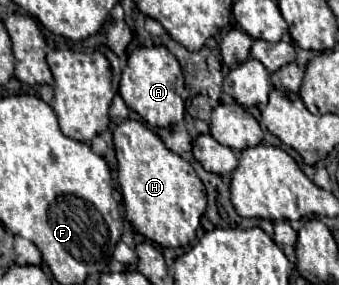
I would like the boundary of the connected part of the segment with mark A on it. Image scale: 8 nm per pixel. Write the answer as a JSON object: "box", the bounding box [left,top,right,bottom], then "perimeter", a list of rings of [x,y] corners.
{"box":[119,47,185,127],"perimeter":[[[139,47],[129,55],[127,67],[123,69],[123,75],[121,75],[119,95],[123,97],[125,105],[129,109],[133,109],[147,125],[151,125],[151,127],[171,127],[171,125],[175,125],[183,119],[185,105],[183,105],[179,91],[183,91],[183,73],[181,73],[179,61],[165,47]]]}

